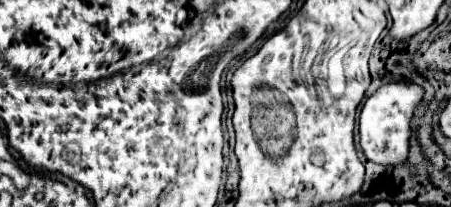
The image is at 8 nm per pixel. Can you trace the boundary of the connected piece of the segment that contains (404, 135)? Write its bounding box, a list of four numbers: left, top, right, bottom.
[360,83,422,165]

